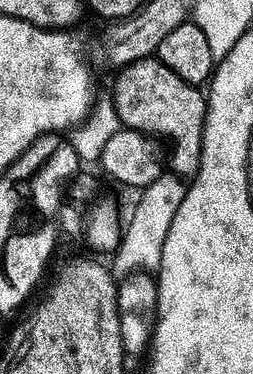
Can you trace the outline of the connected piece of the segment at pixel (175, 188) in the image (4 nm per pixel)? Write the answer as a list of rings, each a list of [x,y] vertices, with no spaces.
[[[174,173],[162,174],[155,183],[151,184],[140,194],[140,201],[124,228],[119,248],[110,264],[110,273],[120,283],[126,278],[139,272],[155,273],[162,265],[163,247],[166,246],[167,235],[170,234],[171,224],[179,207],[186,199],[188,184]]]

